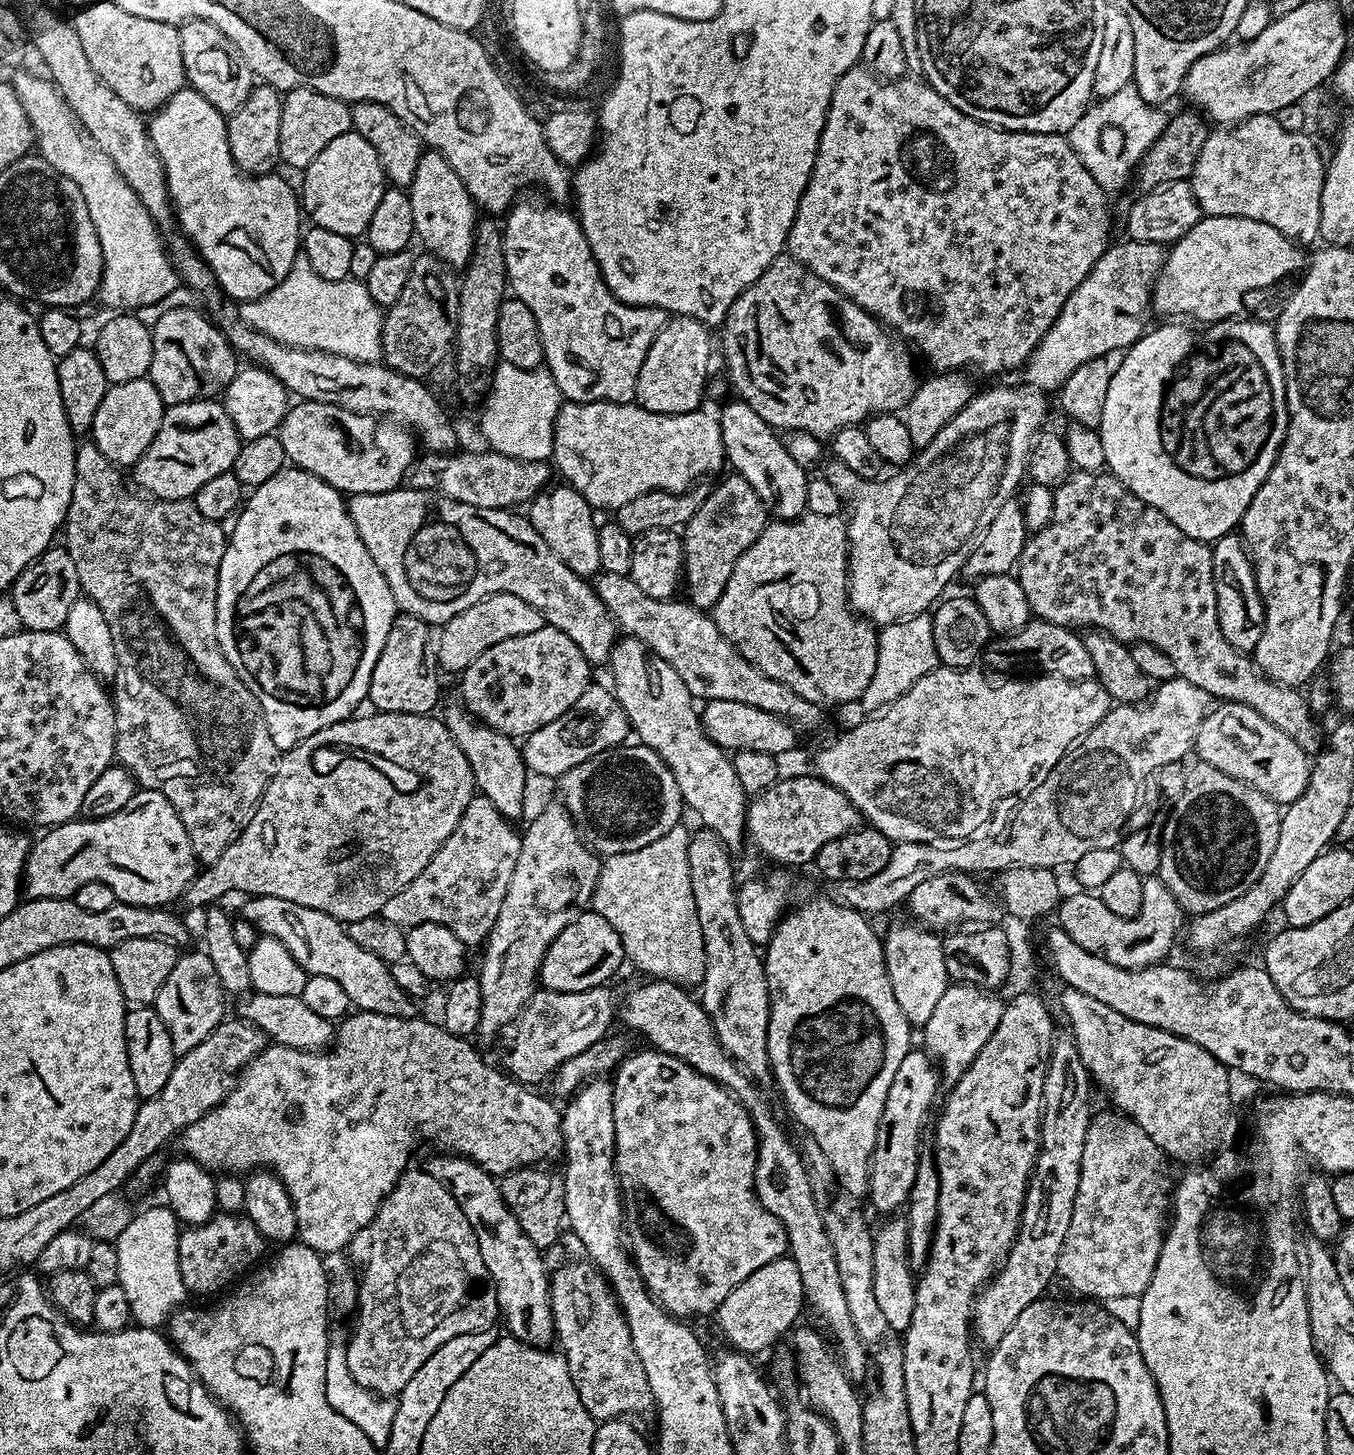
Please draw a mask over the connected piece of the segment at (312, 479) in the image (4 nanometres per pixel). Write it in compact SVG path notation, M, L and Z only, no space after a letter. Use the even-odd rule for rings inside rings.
M285 466L278 474L274 474L274 478L262 482L262 486L251 489L235 520L236 525L230 528L228 545L224 551L218 578L216 599L218 646L226 662L230 662L234 674L238 674L242 686L246 686L246 690L250 690L250 694L254 694L254 698L259 702L260 708L264 711L264 721L270 730L270 738L274 738L274 746L278 750L287 750L323 727L347 720L357 711L355 708L360 703L363 705L367 701L370 674L374 674L374 662L378 662L378 654L382 654L382 646L386 643L386 634L390 634L390 626L398 615L396 599L382 570L378 570L374 558L370 558L366 546L360 541L358 530L348 513L345 497L314 474L303 472L295 466Z

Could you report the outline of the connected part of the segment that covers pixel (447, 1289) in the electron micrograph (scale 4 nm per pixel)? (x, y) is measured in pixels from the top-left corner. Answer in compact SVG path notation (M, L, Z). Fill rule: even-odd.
M415 1166L409 1167L402 1173L400 1181L394 1186L394 1190L390 1190L388 1197L378 1206L374 1218L365 1228L358 1230L358 1234L354 1234L354 1238L348 1243L346 1249L347 1255L352 1255L353 1262L364 1271L360 1276L360 1284L355 1285L356 1306L354 1315L356 1315L356 1325L352 1328L352 1336L350 1332L346 1340L344 1350L346 1366L350 1370L350 1374L354 1374L354 1382L358 1382L358 1386L362 1386L368 1392L375 1392L381 1398L399 1396L402 1386L406 1386L406 1382L410 1382L410 1378L414 1378L418 1366L422 1366L422 1362L426 1362L426 1358L430 1358L430 1354L434 1354L434 1350L438 1350L438 1346L450 1342L450 1338L454 1338L458 1334L489 1331L493 1327L492 1323L498 1320L501 1315L498 1298L495 1296L495 1284L492 1281L490 1271L482 1262L481 1251L478 1248L478 1238L475 1236L466 1214L462 1212L462 1206L451 1196L450 1190L446 1190L446 1186L442 1186L441 1182L432 1178L430 1174L419 1167L416 1168Z

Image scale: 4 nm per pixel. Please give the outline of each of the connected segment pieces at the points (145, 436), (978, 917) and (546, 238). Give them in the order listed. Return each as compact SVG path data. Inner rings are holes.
M147 378L113 384L108 387L106 398L102 398L102 403L99 404L98 414L94 414L90 440L111 464L135 466L142 458L142 454L146 454L150 442L154 442L164 417L165 407L158 390L154 390L154 386Z
M946 872L937 877L928 878L926 882L915 887L912 895L907 899L907 907L912 907L912 912L917 921L929 930L952 930L963 920L969 920L972 926L996 926L1001 923L1002 904L995 895L987 896L981 882L975 875L966 872Z
M517 199L506 213L508 221L502 224L502 250L506 254L506 274L511 295L526 302L538 322L547 371L552 373L565 401L574 404L603 400L611 404L633 403L638 370L642 370L642 362L646 362L646 354L654 338L658 338L658 334L668 325L669 313L663 308L634 308L620 301L606 286L579 219L571 211L563 212L560 209L563 207L555 203L543 204L540 200L524 199Z

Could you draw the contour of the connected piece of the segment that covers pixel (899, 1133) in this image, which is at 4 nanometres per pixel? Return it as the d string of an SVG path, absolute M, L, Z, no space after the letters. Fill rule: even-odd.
M910 1050L906 1058L902 1058L902 1066L898 1066L897 1073L894 1074L894 1082L890 1086L890 1094L886 1098L884 1107L884 1118L878 1126L878 1138L872 1151L872 1163L868 1173L867 1199L872 1199L872 1204L884 1214L896 1214L896 1212L905 1207L908 1202L908 1195L911 1194L911 1188L914 1186L914 1178L918 1174L918 1166L922 1149L920 1149L920 1135L924 1132L924 1123L928 1120L928 1111L932 1108L932 1103L936 1100L936 1091L942 1085L942 1073L934 1063L933 1057L929 1056L927 1051Z

